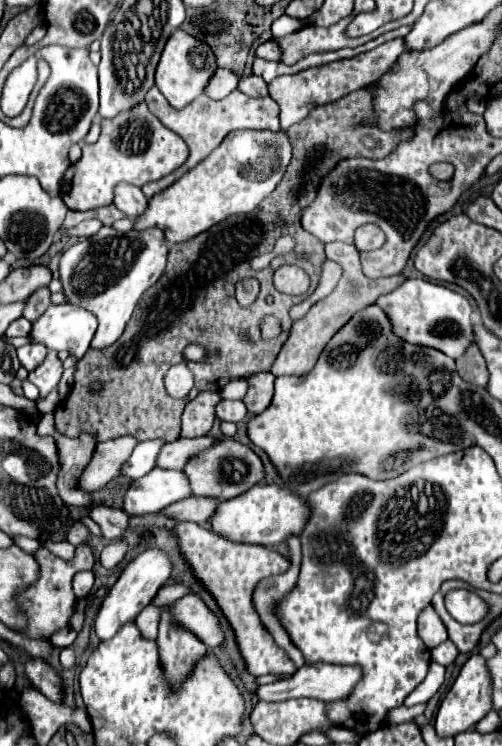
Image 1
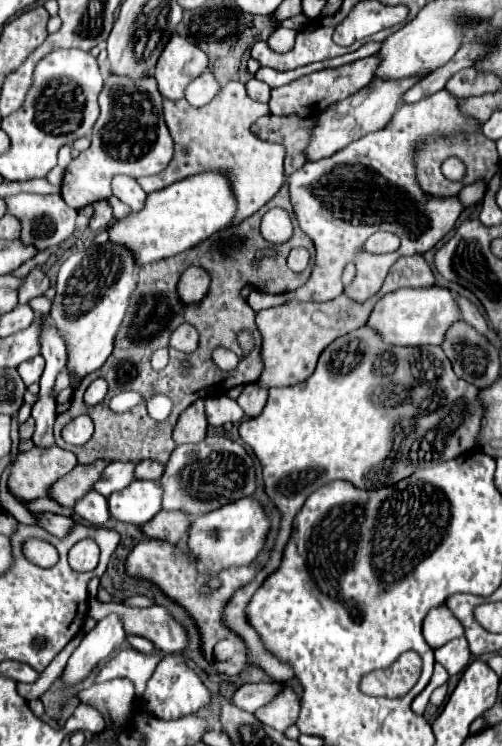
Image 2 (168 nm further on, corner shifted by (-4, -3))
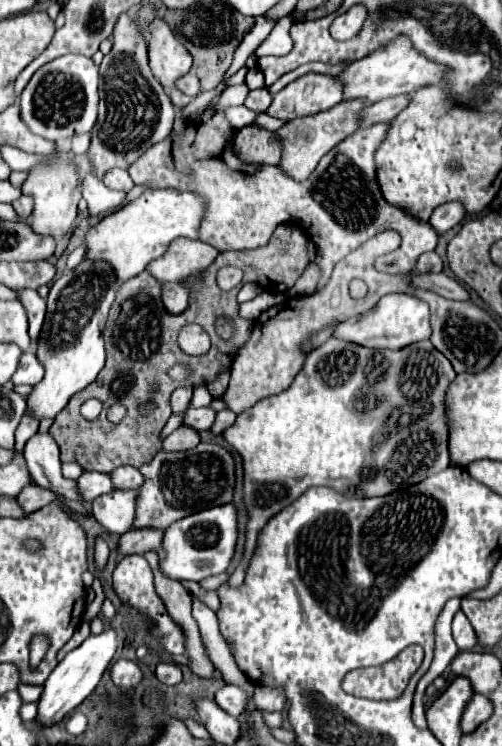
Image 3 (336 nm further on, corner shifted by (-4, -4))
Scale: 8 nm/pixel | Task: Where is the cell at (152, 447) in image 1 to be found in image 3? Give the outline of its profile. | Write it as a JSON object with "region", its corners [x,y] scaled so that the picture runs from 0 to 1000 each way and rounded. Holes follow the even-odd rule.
{"region":[[[165,633],[153,641],[153,646],[157,646],[157,662],[165,665],[169,673],[181,673],[193,665],[225,657],[221,638],[205,635],[205,633]]]}

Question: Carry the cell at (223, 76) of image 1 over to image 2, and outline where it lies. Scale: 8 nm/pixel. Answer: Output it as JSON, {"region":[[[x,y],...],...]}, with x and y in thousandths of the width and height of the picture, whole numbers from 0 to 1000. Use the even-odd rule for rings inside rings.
{"region":[[[404,95],[392,106],[384,106],[373,119],[369,119],[369,133],[376,135],[376,141],[384,143],[400,143],[408,138],[416,138],[424,133],[424,127],[432,127],[436,122],[436,111],[428,111],[428,103],[416,95]]]}

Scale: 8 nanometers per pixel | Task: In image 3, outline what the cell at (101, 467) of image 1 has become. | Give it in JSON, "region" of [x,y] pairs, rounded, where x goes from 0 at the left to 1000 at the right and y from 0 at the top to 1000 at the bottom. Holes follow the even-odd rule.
{"region":[[[58,651],[58,654],[46,654],[46,660],[38,662],[34,673],[46,678],[50,686],[74,686],[74,681],[86,681],[102,673],[118,670],[110,660],[102,660],[98,654],[82,654],[82,651]]]}

